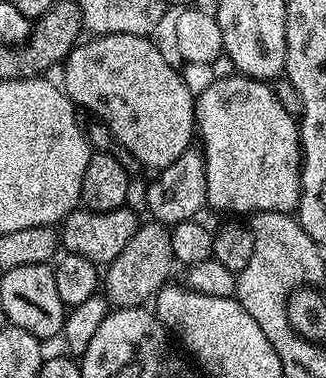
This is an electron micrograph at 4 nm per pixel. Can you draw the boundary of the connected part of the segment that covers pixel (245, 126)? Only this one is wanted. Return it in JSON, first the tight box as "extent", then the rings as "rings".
{"extent":[194,76,302,215],"rings":[[[231,76],[229,78],[215,78],[208,81],[206,87],[197,91],[194,99],[194,121],[196,123],[196,134],[204,147],[207,166],[207,198],[206,206],[214,210],[231,210],[231,215],[249,215],[251,212],[280,212],[288,214],[298,209],[300,192],[302,191],[302,138],[298,135],[299,123],[286,111],[286,106],[269,90],[265,81],[245,76]]]}

